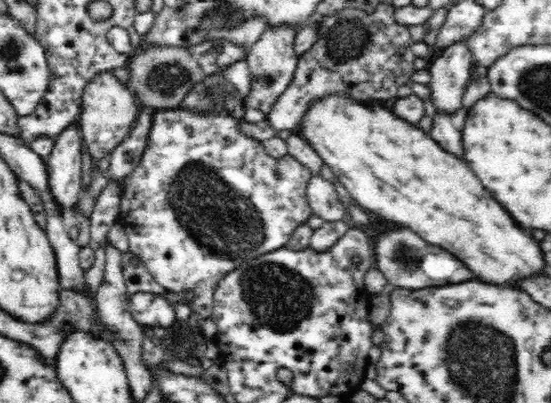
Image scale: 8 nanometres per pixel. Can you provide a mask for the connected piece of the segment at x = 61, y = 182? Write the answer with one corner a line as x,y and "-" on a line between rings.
78,121
67,124
54,138
47,156
52,195
68,209
83,194
81,174
84,170
83,138

